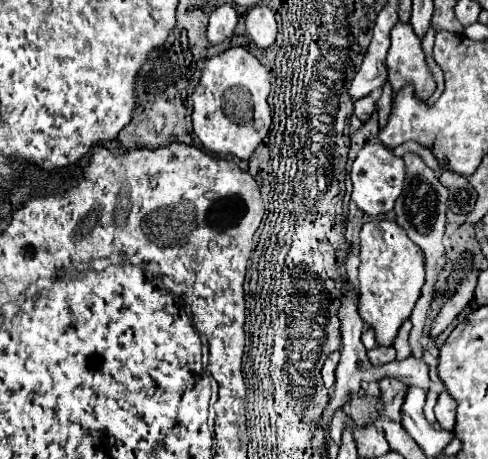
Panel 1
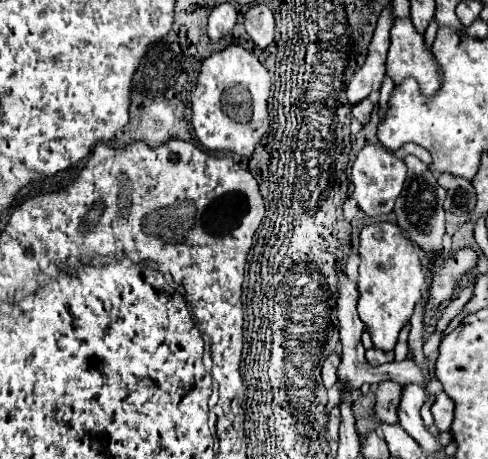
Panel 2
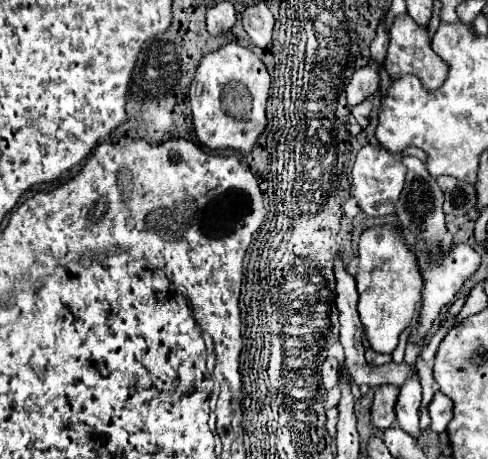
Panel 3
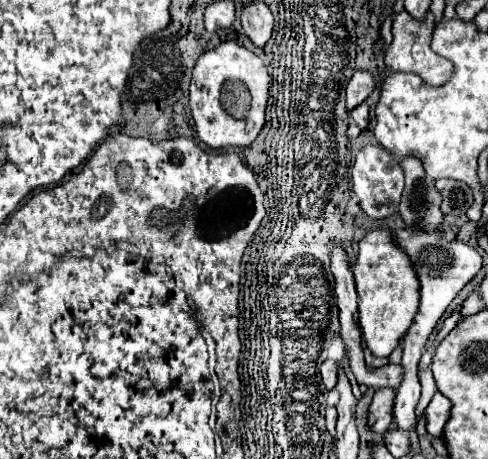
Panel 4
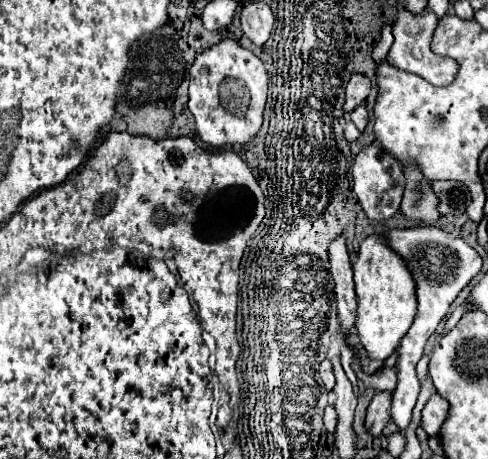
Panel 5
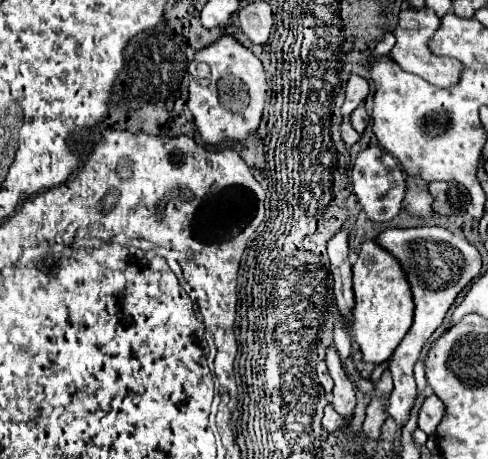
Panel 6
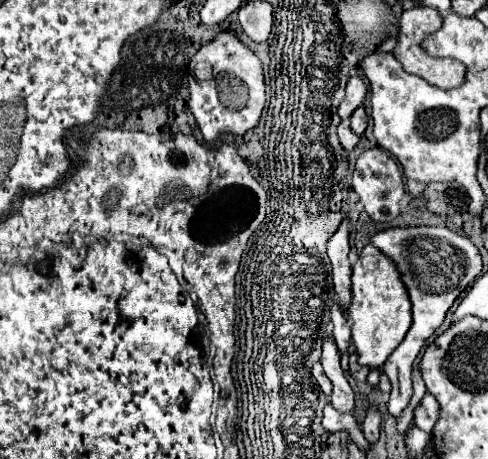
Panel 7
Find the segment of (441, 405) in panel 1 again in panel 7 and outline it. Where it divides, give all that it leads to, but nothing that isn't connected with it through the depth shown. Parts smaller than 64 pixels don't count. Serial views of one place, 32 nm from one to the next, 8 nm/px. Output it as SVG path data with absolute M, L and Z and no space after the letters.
M424 394L422 402L414 410L414 422L420 430L432 434L436 422L440 418L440 404L432 394Z

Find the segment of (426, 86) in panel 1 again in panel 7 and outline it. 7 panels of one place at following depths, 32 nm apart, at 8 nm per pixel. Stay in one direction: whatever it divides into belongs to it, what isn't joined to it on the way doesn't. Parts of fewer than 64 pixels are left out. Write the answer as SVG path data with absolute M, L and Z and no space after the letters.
M410 8L404 10L400 16L400 34L398 34L398 44L392 50L392 54L396 56L396 60L402 64L402 68L410 74L416 74L420 78L424 78L426 82L438 86L438 88L456 88L464 82L464 66L458 60L444 60L444 58L432 58L430 54L424 52L422 42L426 36L430 36L432 32L440 30L442 26L442 16L434 10L434 8Z

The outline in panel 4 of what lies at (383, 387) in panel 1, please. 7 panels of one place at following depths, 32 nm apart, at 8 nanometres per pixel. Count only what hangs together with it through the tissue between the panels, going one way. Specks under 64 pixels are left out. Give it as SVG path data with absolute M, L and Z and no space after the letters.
M392 388L376 390L372 406L370 406L370 414L368 414L368 426L372 430L380 432L392 424L392 420L394 420L394 416L392 416L394 396L396 396L396 390L392 390Z

